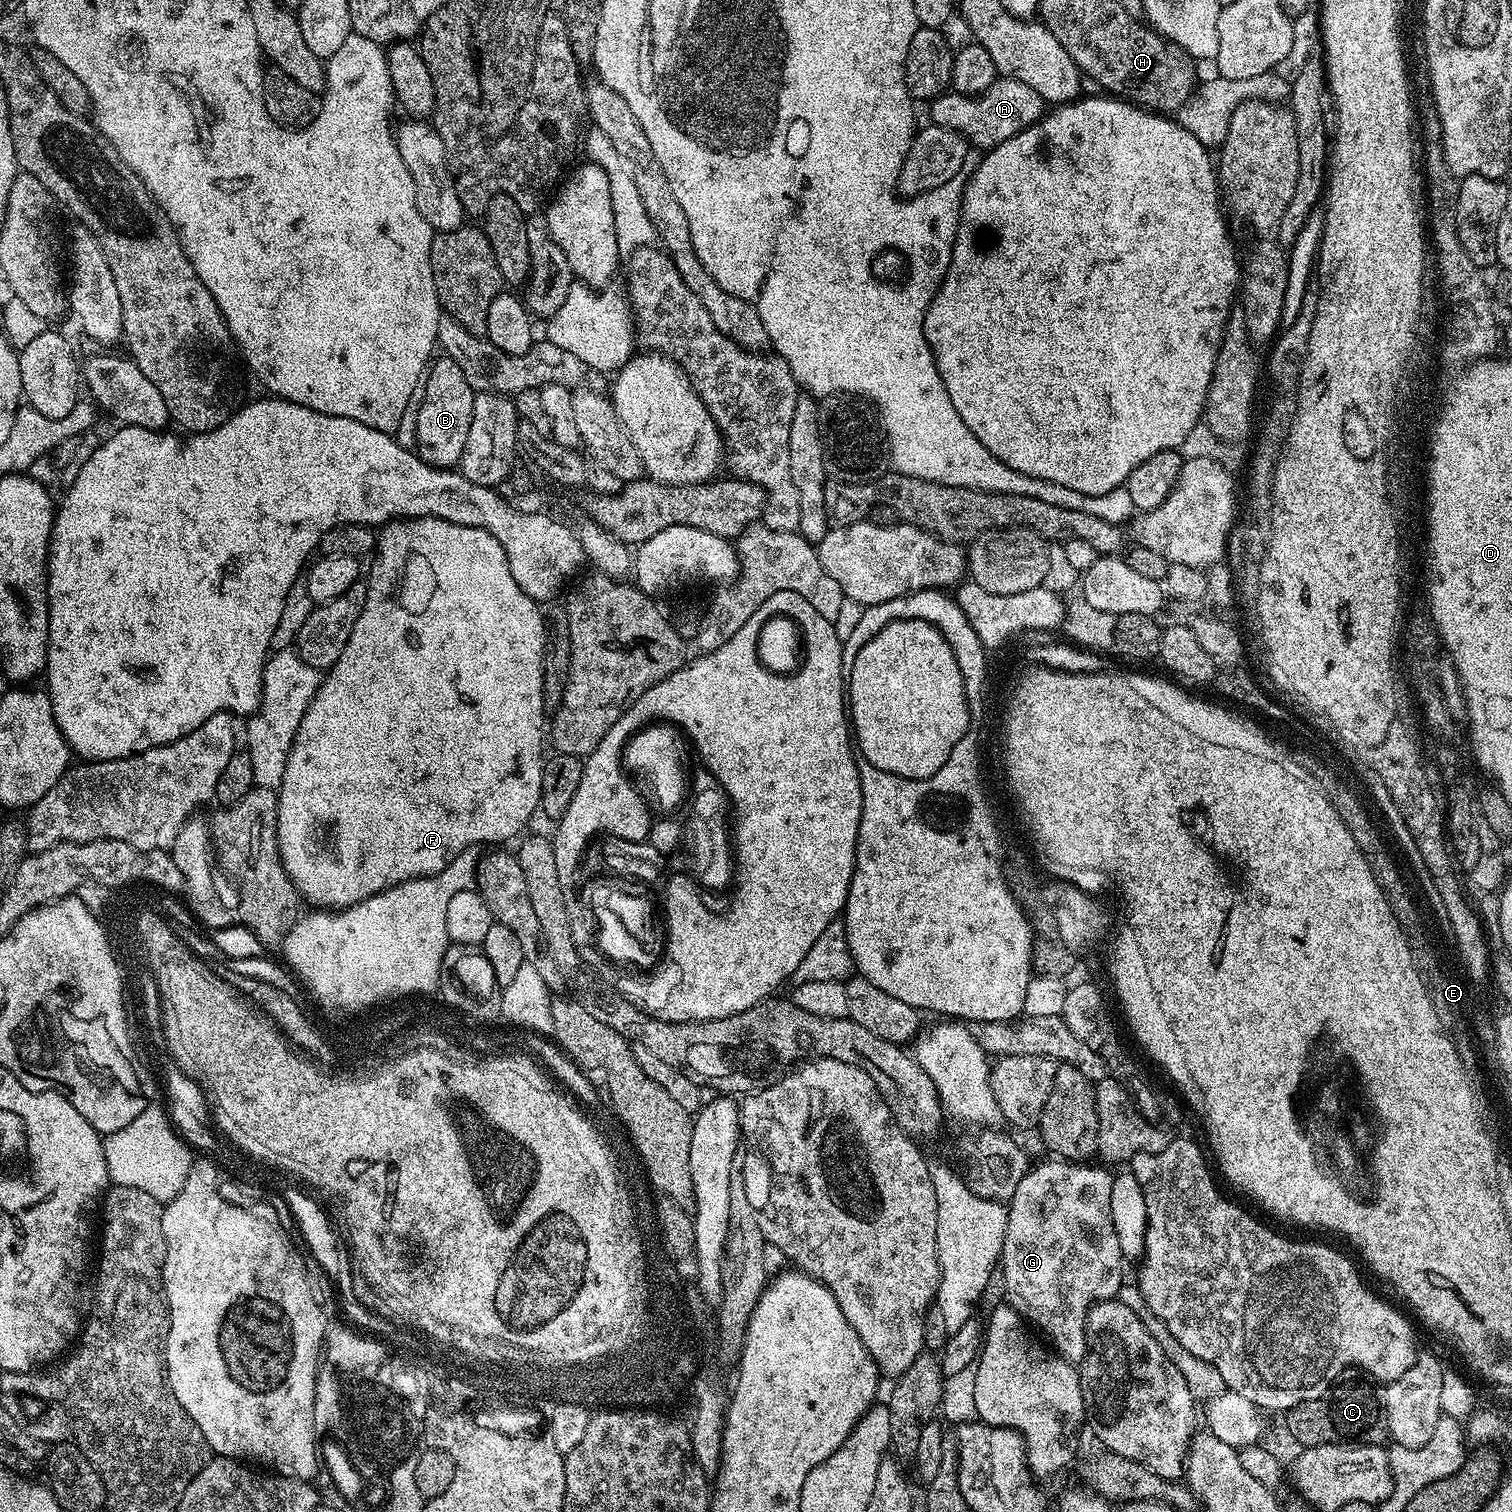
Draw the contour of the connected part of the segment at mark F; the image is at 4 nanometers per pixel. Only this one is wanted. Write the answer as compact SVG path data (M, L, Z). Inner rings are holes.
M413 516L411 518L397 518L389 520L379 529L376 538L376 551L371 557L372 569L367 569L366 606L354 622L354 630L350 630L350 642L346 642L346 650L338 654L338 662L334 662L332 668L327 669L326 675L320 681L320 689L314 694L306 714L302 718L302 726L298 726L298 734L294 734L294 742L290 754L286 758L286 774L282 774L282 782L276 792L276 841L278 842L278 854L286 874L294 882L294 886L300 891L305 901L312 903L316 910L343 910L370 898L374 894L384 892L388 888L398 886L407 880L417 880L423 876L433 876L442 871L458 854L462 854L468 848L476 848L480 844L492 844L488 846L500 846L503 840L511 836L519 837L524 827L532 820L532 815L537 815L540 807L540 791L542 790L542 770L546 759L546 713L542 702L542 674L544 673L544 650L546 647L546 616L541 605L531 600L514 582L514 574L510 574L510 562L506 562L506 550L502 550L502 542L494 538L481 528L474 526L458 526L454 522L440 520L437 516Z

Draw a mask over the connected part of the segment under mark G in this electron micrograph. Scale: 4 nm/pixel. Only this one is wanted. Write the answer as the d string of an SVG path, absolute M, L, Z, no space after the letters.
M1048 1158L1045 1164L1033 1163L1029 1167L1018 1182L1018 1190L1014 1190L1011 1200L1006 1204L1006 1238L999 1262L1002 1272L1004 1268L1007 1303L1037 1333L1044 1332L1043 1339L1051 1345L1057 1356L1073 1362L1083 1361L1088 1352L1086 1314L1099 1300L1113 1299L1126 1280L1126 1258L1122 1254L1122 1246L1118 1246L1118 1234L1114 1234L1114 1218L1110 1218L1110 1186L1113 1173L1104 1168L1088 1167L1092 1166L1059 1158Z

